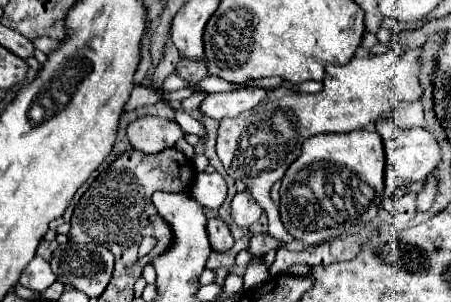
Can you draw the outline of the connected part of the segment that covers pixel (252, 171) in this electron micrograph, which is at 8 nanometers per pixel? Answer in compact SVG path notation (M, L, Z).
M414 47L414 49L404 51L404 55L400 55L400 57L394 51L386 51L382 55L368 55L368 57L356 55L346 65L328 65L328 89L324 87L320 93L308 95L298 89L276 87L276 89L268 91L266 99L254 111L246 111L234 119L220 121L218 139L216 139L216 153L218 153L226 173L234 179L242 179L246 183L248 191L254 195L254 199L266 211L270 235L276 235L284 243L292 241L284 223L280 221L280 213L270 197L270 189L278 179L282 179L282 175L286 173L290 163L298 159L298 155L302 151L302 143L308 137L320 135L320 133L346 133L346 131L364 129L370 123L374 123L378 119L378 115L392 111L400 101L418 101L422 97L420 53L422 53L422 49Z

